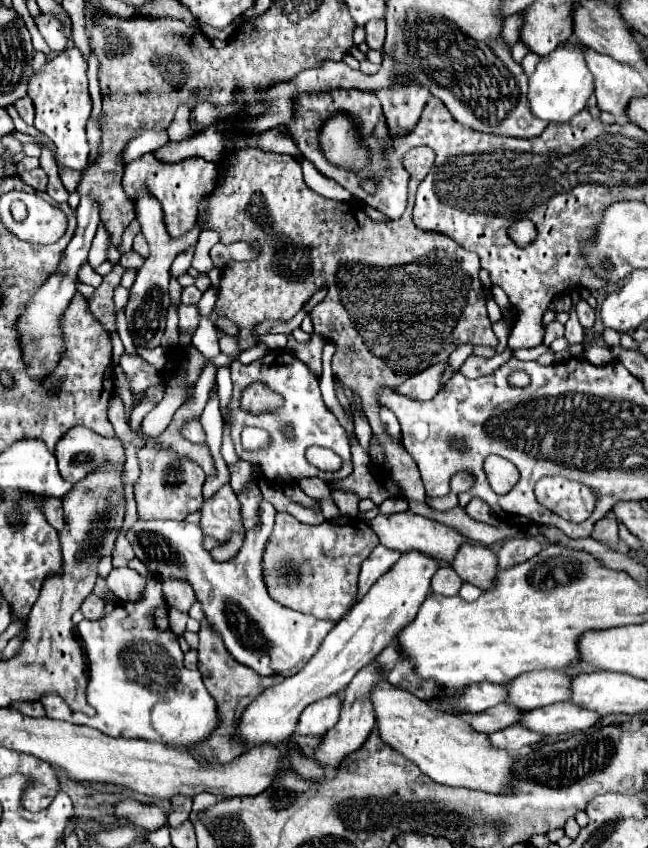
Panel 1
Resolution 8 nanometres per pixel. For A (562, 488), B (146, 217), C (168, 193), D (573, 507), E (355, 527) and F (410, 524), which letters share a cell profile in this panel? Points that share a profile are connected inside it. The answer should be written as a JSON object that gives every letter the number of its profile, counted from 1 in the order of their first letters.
{"A":1,"B":2,"C":3,"D":1,"E":4,"F":5}

